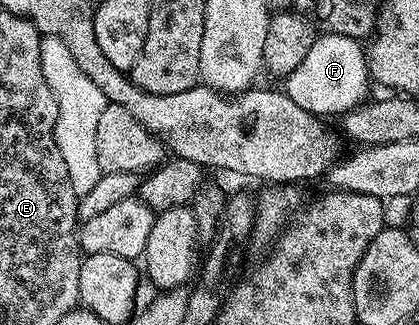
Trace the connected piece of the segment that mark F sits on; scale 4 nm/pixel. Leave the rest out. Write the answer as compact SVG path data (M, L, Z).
M321 33L315 37L312 49L304 56L304 60L286 76L285 82L284 92L309 114L317 114L321 118L328 118L328 115L334 114L335 116L344 115L361 105L368 96L366 92L368 84L370 85L370 77L366 64L365 49L359 39L340 36L339 34Z

